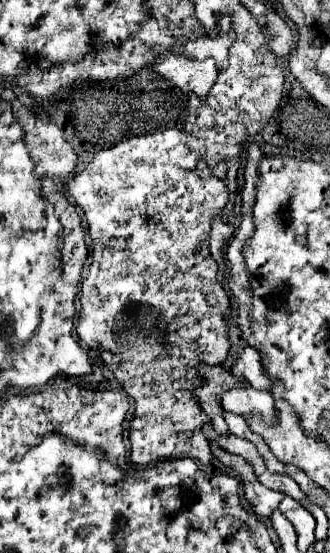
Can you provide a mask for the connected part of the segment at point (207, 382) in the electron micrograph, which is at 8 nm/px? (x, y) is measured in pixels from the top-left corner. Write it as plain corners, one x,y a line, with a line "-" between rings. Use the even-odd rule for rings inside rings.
199,364
197,374
201,380
201,386
193,390
195,398
199,400
203,412
209,416
215,432
229,432
227,424
223,420
223,408
221,408
221,392
229,390
233,386
241,386
243,382
233,376
229,370
223,366
209,366
209,364

